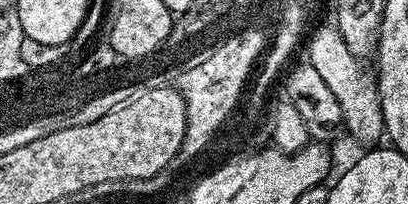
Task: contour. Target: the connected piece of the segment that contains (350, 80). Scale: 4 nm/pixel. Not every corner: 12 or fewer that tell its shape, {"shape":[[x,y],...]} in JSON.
{"shape":[[321,26],[307,61],[339,100],[344,129],[357,142],[385,138],[377,84]]}

